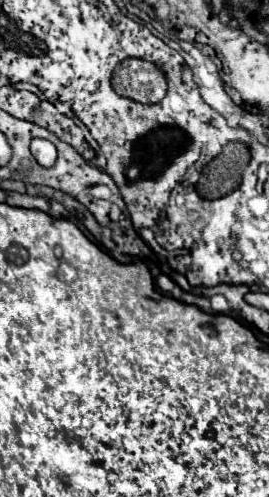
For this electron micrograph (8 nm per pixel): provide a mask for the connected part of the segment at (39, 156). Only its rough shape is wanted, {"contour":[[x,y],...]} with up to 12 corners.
{"contour":[[33,139],[31,153],[43,167],[57,161],[57,149],[47,139]]}

